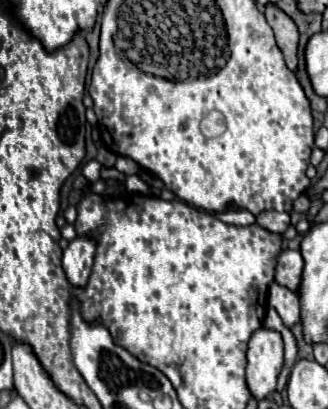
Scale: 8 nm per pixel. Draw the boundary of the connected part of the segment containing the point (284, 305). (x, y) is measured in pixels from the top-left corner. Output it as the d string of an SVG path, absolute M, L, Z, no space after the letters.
M278 283L270 285L270 305L278 311L284 325L294 325L300 319L300 301L294 291Z

